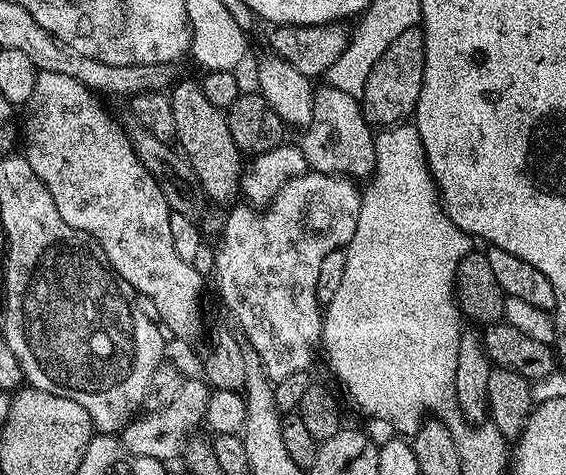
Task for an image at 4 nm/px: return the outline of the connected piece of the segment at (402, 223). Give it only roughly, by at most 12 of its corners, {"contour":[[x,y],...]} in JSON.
{"contour":[[420,133],[376,165],[321,346],[402,437],[455,406],[471,236]]}

